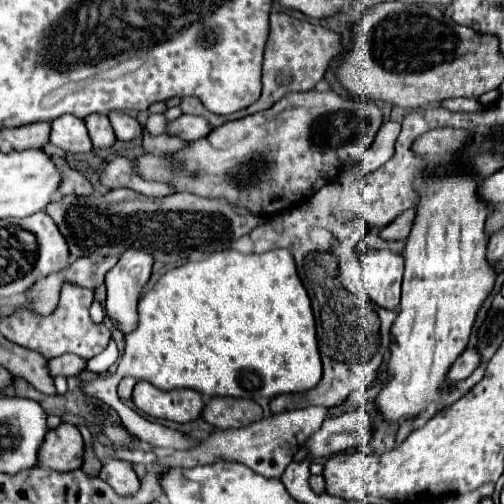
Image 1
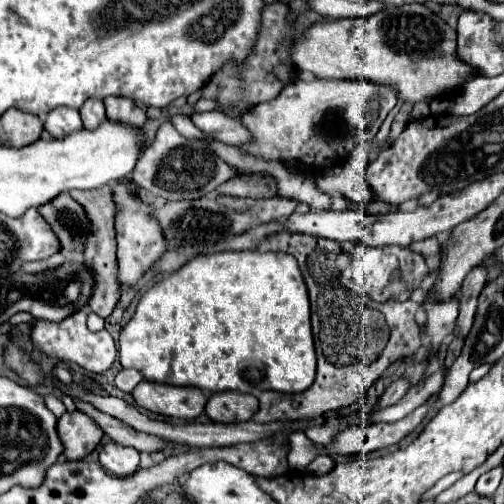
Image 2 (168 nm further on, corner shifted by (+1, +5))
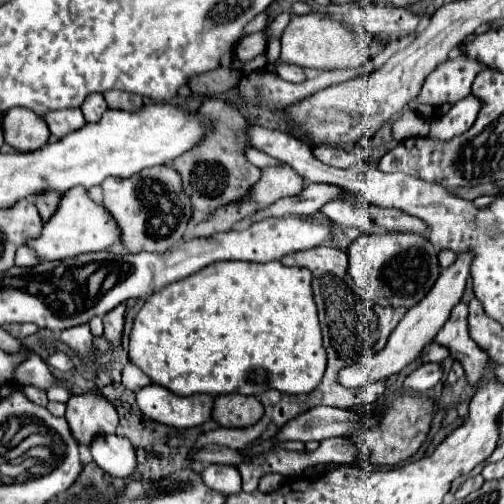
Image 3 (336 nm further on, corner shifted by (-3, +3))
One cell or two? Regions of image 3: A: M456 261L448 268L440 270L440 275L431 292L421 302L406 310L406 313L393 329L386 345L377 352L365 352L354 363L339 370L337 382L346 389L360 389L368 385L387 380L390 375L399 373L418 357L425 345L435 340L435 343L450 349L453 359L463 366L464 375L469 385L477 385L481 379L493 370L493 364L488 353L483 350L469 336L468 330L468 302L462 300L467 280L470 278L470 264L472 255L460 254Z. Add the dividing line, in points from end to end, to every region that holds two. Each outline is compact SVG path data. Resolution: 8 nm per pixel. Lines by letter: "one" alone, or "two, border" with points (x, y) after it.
A: two, border (461, 299), (448, 314), (446, 320), (434, 336), (435, 339)

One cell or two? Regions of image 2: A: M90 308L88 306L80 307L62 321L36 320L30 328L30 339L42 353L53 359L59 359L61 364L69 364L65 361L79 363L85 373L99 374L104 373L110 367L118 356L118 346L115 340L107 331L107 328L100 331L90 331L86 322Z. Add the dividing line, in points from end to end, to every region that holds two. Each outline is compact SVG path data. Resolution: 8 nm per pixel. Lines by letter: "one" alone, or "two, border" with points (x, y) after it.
A: one

